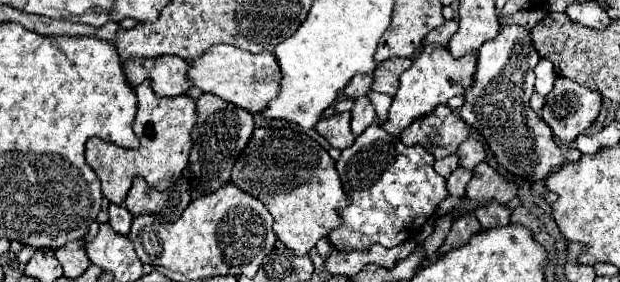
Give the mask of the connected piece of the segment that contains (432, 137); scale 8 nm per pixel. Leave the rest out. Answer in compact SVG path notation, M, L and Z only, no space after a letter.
M439 104L433 114L411 122L403 130L401 142L407 146L419 144L439 160L449 154L455 154L459 144L467 140L469 134L469 124L463 122L463 118L457 116L449 104Z

